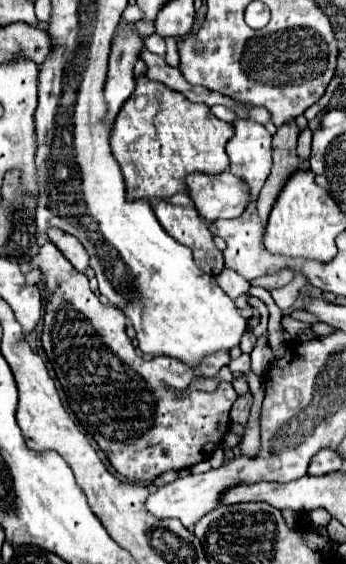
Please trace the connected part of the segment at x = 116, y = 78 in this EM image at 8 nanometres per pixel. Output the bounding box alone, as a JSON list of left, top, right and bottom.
[105,30,143,126]

